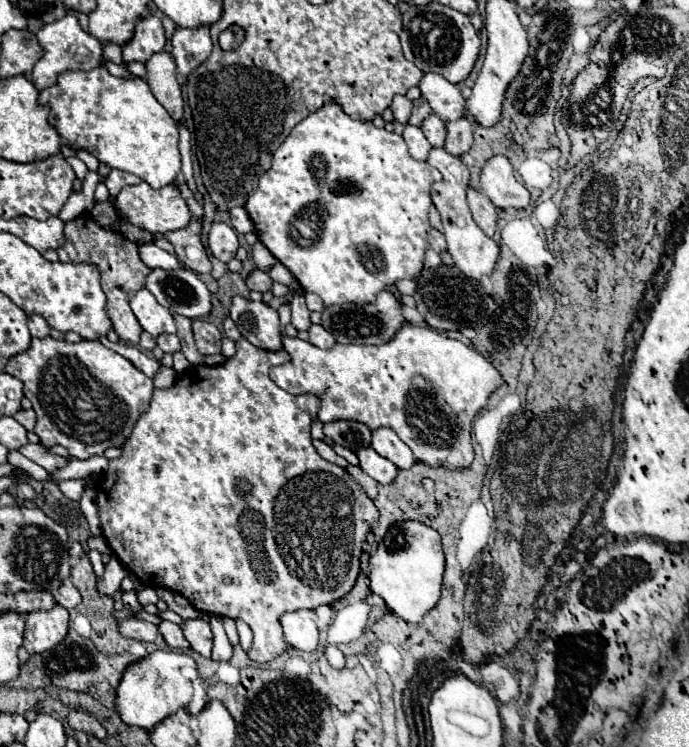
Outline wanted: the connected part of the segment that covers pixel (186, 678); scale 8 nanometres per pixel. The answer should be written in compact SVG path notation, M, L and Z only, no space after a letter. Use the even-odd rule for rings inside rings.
M156 650L144 660L132 664L116 692L116 704L122 720L130 726L140 726L152 730L166 716L174 714L178 708L184 708L192 700L192 674L198 672L198 666L192 656L172 650Z

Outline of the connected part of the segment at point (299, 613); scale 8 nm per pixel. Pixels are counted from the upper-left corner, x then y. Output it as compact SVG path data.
M296 610L280 616L284 638L298 650L312 652L318 646L318 628L314 610Z

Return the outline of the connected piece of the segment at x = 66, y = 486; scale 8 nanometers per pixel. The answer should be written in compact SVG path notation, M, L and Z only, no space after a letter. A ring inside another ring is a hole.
M66 480L66 482L60 482L58 486L64 496L68 496L70 500L78 500L80 492L84 490L84 480Z

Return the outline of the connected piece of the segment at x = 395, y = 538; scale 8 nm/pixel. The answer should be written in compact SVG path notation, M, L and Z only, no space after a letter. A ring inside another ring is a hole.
M406 520L388 528L386 536L370 556L370 590L378 594L390 612L406 622L420 622L440 600L444 554L440 534L422 522Z

